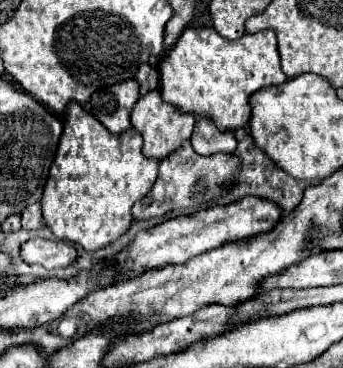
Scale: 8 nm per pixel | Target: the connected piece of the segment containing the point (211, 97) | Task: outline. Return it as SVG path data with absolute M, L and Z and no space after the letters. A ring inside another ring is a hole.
M188 27L174 48L160 60L160 94L184 112L208 116L220 130L246 128L250 118L248 98L264 86L286 82L274 30L244 34L238 40L222 38L213 27Z

